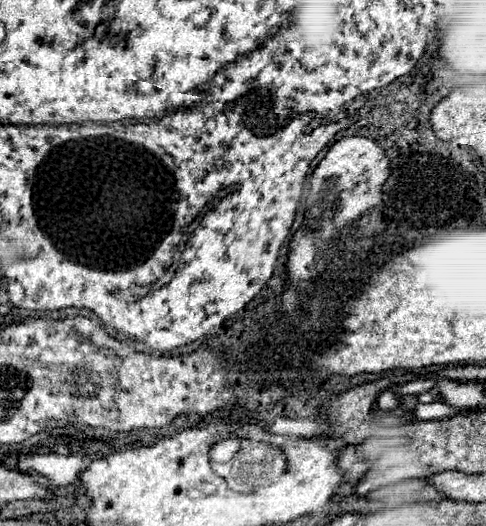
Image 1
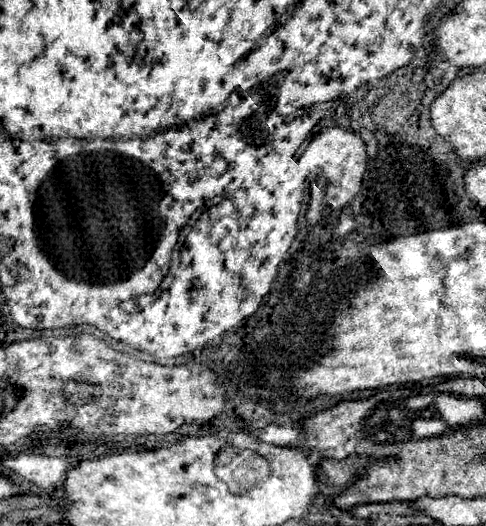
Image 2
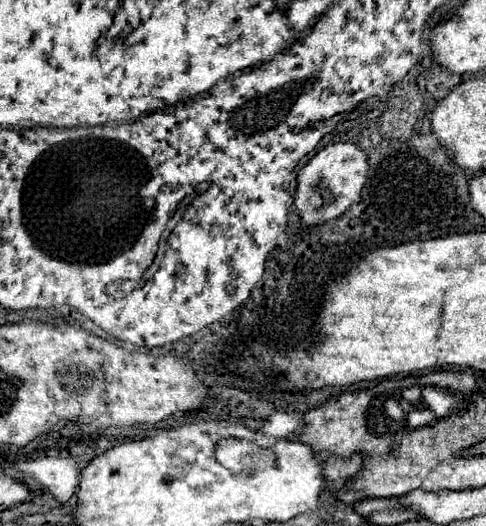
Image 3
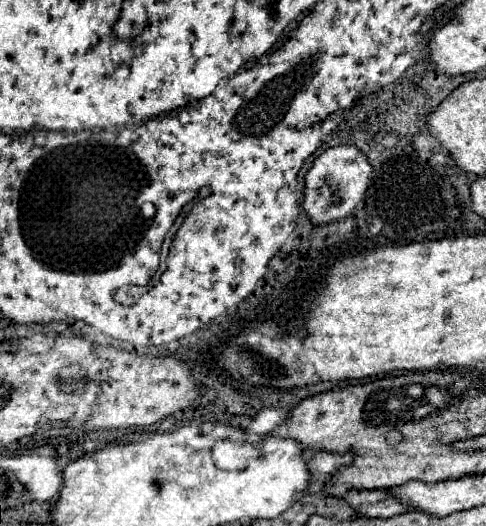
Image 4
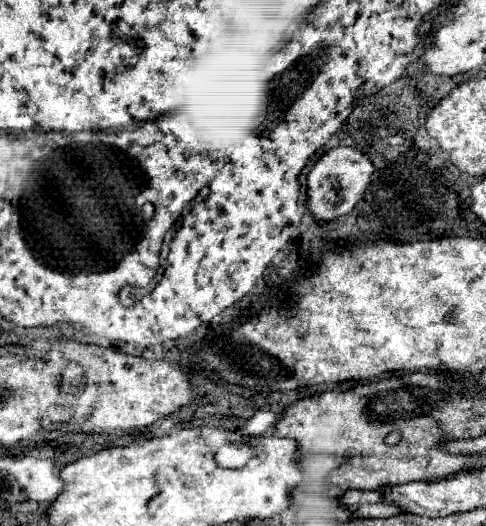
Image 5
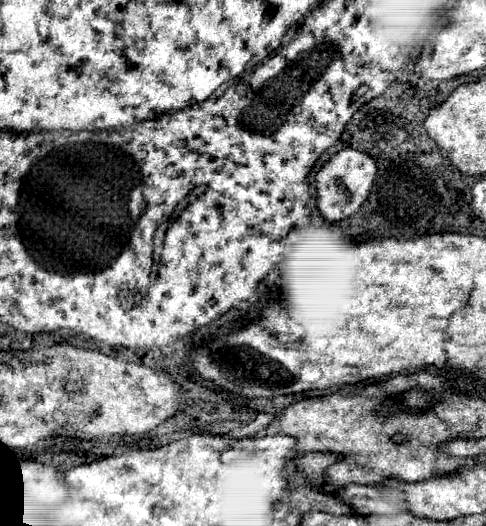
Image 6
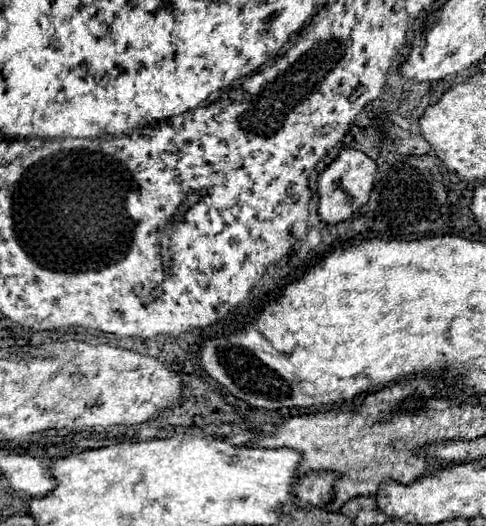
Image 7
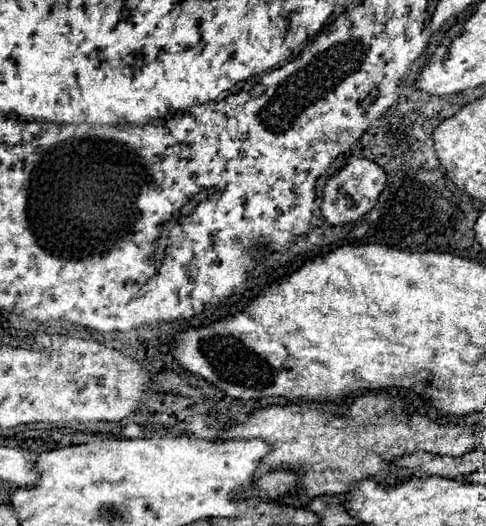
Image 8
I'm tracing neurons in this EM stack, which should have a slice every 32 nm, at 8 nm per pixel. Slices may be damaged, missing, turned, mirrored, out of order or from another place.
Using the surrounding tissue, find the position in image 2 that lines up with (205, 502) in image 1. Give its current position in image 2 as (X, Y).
(208, 506)

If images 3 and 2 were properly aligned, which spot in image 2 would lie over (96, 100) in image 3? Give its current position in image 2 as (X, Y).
(110, 115)

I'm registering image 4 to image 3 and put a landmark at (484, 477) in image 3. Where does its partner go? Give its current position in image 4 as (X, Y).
(485, 467)

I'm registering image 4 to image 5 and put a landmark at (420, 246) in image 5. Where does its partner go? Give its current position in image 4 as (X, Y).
(420, 246)

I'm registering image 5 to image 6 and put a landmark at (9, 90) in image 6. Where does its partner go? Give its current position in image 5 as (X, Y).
(7, 92)

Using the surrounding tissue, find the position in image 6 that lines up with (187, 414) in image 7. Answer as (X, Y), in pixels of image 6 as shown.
(182, 420)

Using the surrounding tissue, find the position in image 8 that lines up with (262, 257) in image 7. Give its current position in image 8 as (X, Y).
(263, 250)

